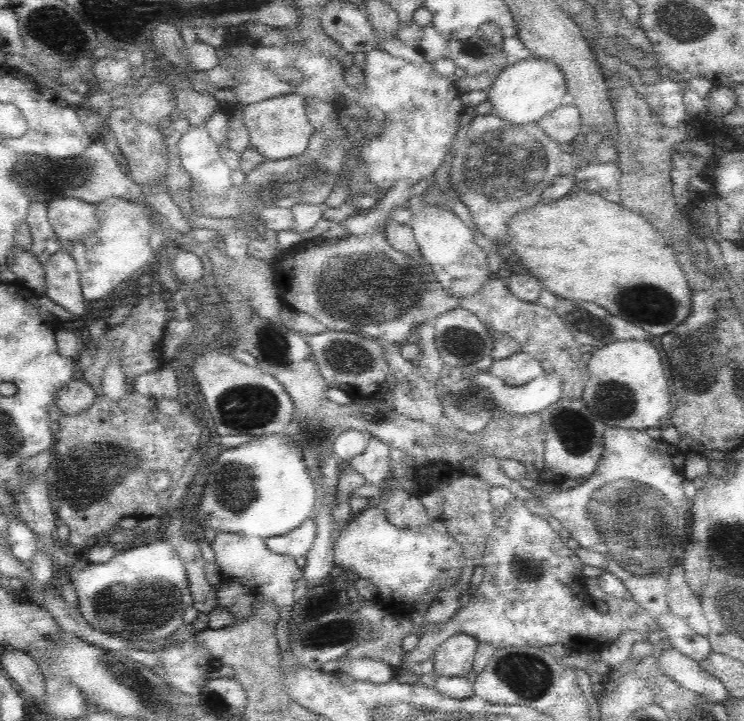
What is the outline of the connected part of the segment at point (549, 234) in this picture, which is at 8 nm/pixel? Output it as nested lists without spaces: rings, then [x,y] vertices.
[[[578,192],[568,194],[556,202],[538,204],[510,220],[508,242],[512,250],[512,262],[506,268],[522,262],[534,278],[542,282],[542,288],[554,296],[572,298],[576,302],[596,302],[610,314],[620,314],[626,320],[642,326],[652,336],[662,336],[674,330],[680,322],[686,322],[692,312],[692,290],[678,264],[676,250],[666,244],[666,238],[646,220],[644,214],[632,212],[622,204],[604,200],[600,194]]]

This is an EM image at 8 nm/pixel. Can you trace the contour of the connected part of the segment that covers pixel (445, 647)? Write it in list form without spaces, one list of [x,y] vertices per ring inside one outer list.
[[[452,634],[448,640],[444,640],[438,648],[434,658],[434,674],[440,676],[466,676],[472,666],[478,652],[480,642],[470,634]]]

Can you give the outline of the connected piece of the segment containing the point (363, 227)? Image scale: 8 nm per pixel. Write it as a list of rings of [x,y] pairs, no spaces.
[[[398,180],[386,194],[382,194],[382,198],[378,200],[378,204],[372,210],[358,212],[356,216],[348,218],[342,226],[348,228],[350,236],[352,234],[362,236],[362,234],[366,234],[370,230],[378,230],[378,228],[384,230],[384,224],[390,218],[390,210],[412,198],[412,186],[414,186],[414,182],[410,182],[410,180]]]

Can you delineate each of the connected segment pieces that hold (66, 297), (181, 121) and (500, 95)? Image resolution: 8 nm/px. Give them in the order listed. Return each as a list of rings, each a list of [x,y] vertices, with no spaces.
[[[56,252],[44,264],[46,284],[44,296],[66,308],[74,318],[84,314],[86,298],[82,294],[82,278],[76,260],[66,252]]]
[[[178,112],[172,116],[170,124],[166,124],[166,128],[162,130],[162,136],[164,136],[164,142],[166,146],[170,148],[170,168],[168,168],[168,178],[166,178],[166,184],[170,188],[170,196],[172,200],[180,206],[182,214],[184,216],[192,216],[192,210],[190,210],[190,198],[188,198],[188,192],[190,188],[194,186],[194,180],[190,178],[190,174],[184,170],[182,166],[182,160],[180,160],[180,154],[178,154],[178,142],[180,138],[192,128],[190,120],[184,116],[184,112]]]
[[[530,56],[504,68],[498,74],[492,90],[488,92],[488,102],[492,102],[494,114],[500,114],[504,120],[512,124],[538,122],[542,116],[568,102],[568,84],[562,70],[554,62]]]

